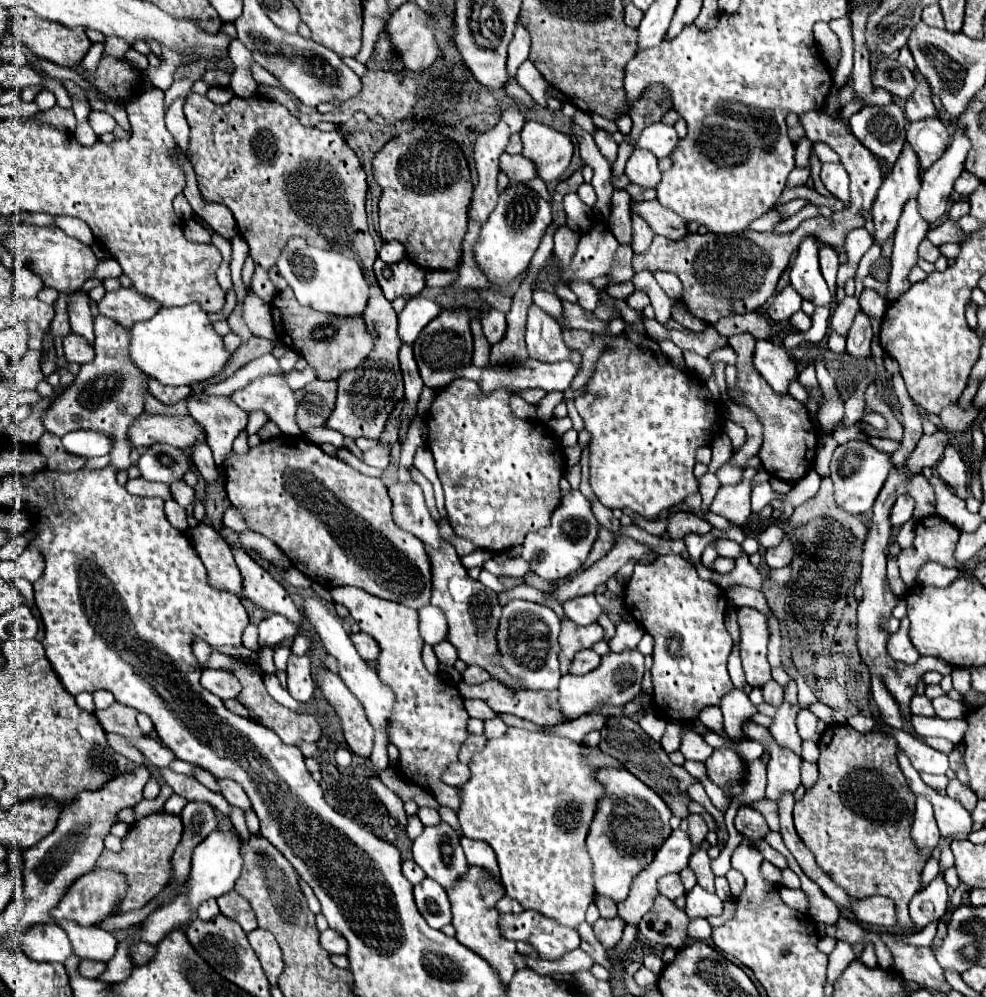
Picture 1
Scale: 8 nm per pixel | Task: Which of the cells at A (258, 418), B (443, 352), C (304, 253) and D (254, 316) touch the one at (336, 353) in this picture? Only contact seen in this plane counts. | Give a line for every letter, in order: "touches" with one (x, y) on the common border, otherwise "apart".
A: apart
B: apart
C: touches (318, 310)
D: touches (272, 322)

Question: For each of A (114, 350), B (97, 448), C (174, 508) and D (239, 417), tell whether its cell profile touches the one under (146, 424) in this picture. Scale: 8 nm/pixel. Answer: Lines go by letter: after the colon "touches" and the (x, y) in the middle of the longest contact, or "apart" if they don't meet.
A: touches (135, 418)
B: apart
C: apart
D: touches (197, 424)

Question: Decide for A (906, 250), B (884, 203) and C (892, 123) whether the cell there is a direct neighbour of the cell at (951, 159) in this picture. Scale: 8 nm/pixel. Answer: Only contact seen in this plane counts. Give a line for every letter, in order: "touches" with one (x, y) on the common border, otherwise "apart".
A: touches (921, 213)
B: touches (920, 184)
C: apart

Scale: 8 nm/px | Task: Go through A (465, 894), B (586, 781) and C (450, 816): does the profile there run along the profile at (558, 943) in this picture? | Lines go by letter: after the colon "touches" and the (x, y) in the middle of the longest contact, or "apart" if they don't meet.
A: touches (501, 933)
B: touches (549, 918)
C: apart

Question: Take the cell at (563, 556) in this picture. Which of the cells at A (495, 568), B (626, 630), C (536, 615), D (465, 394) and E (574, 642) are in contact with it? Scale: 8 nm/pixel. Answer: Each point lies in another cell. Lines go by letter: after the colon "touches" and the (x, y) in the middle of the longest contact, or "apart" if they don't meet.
A: touches (525, 562)
B: apart
C: apart
D: touches (547, 525)
E: apart

